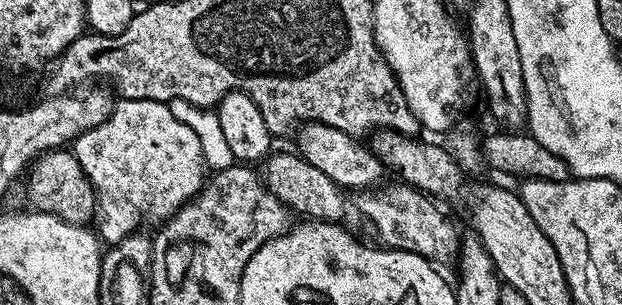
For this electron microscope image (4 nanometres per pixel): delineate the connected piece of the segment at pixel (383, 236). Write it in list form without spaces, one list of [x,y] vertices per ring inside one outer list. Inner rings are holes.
[[[396,182],[393,188],[377,187],[375,190],[364,190],[359,193],[356,200],[356,208],[376,227],[376,236],[381,245],[393,250],[407,250],[418,256],[424,256],[427,260],[443,266],[457,259],[460,254],[461,233],[456,233],[456,228],[435,208],[433,201],[425,193],[403,183]]]

